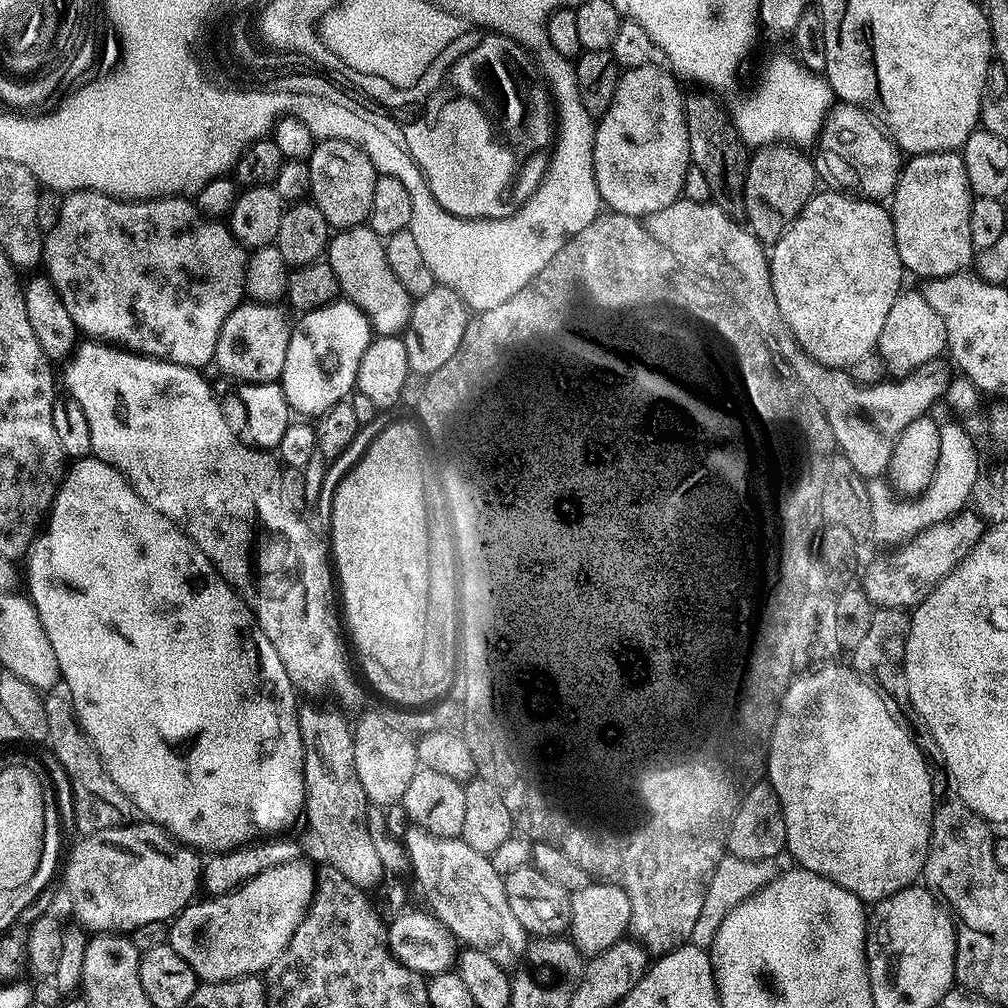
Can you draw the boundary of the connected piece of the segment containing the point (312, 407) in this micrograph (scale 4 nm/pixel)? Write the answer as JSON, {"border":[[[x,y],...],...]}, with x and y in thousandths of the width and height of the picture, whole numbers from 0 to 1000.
{"border":[[[340,296],[328,298],[326,302],[316,302],[315,305],[301,311],[291,320],[288,343],[284,343],[284,363],[280,363],[280,371],[276,378],[279,387],[284,391],[287,406],[291,410],[299,409],[302,412],[299,414],[302,415],[316,415],[332,401],[344,398],[353,383],[355,359],[359,359],[359,351],[363,351],[363,343],[370,335],[371,330],[365,322],[363,312],[359,312],[355,304]]]}

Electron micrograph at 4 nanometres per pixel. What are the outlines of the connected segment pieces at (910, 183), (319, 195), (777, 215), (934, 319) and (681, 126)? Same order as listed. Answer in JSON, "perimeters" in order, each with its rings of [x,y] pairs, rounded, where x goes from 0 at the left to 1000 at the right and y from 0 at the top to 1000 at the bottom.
{"perimeters":[[[[920,151],[905,155],[894,166],[889,189],[883,195],[883,209],[887,224],[887,240],[898,267],[909,274],[930,278],[947,270],[955,270],[965,261],[966,247],[962,240],[962,204],[966,197],[964,186],[958,177],[955,154],[946,151]]],[[[319,139],[311,146],[304,162],[308,173],[306,188],[309,201],[313,202],[315,208],[319,208],[319,216],[323,216],[326,227],[336,228],[350,226],[353,222],[361,222],[367,212],[367,199],[371,196],[371,181],[375,174],[372,165],[367,161],[367,157],[363,157],[363,153],[347,141]]],[[[771,141],[769,143],[760,143],[749,148],[750,151],[741,156],[740,166],[738,168],[738,189],[736,199],[738,198],[738,214],[740,225],[755,242],[765,244],[770,241],[772,236],[792,216],[792,212],[799,204],[806,199],[807,194],[812,189],[812,176],[810,174],[810,165],[805,154],[793,146],[787,145],[782,141]]],[[[894,289],[887,304],[883,304],[883,312],[879,313],[879,323],[875,325],[871,342],[872,352],[877,352],[883,364],[894,365],[892,368],[900,371],[919,359],[936,354],[939,345],[940,328],[937,316],[931,308],[927,308],[927,304],[923,304],[916,289]]],[[[646,63],[618,68],[605,105],[591,119],[589,177],[593,192],[606,209],[632,216],[645,215],[676,197],[677,181],[687,158],[672,76],[651,66]]]]}

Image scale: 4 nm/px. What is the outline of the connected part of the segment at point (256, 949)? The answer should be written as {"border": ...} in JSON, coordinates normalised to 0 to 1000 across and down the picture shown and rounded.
{"border":[[[301,854],[274,859],[262,863],[243,877],[225,885],[222,889],[199,892],[182,901],[179,908],[170,914],[167,923],[167,936],[171,938],[177,950],[181,950],[192,962],[199,973],[216,976],[224,972],[239,972],[242,968],[258,968],[265,965],[270,956],[278,949],[280,942],[292,931],[292,923],[306,906],[313,885],[313,866],[311,858]]]}

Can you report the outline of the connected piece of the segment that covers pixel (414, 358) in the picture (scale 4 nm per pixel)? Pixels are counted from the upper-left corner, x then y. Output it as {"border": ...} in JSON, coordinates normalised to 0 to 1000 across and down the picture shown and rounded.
{"border":[[[434,284],[427,292],[412,295],[409,311],[405,315],[399,330],[403,343],[403,355],[407,357],[409,369],[424,375],[435,368],[456,345],[458,331],[462,331],[462,323],[466,316],[466,307],[460,298],[450,288]]]}

